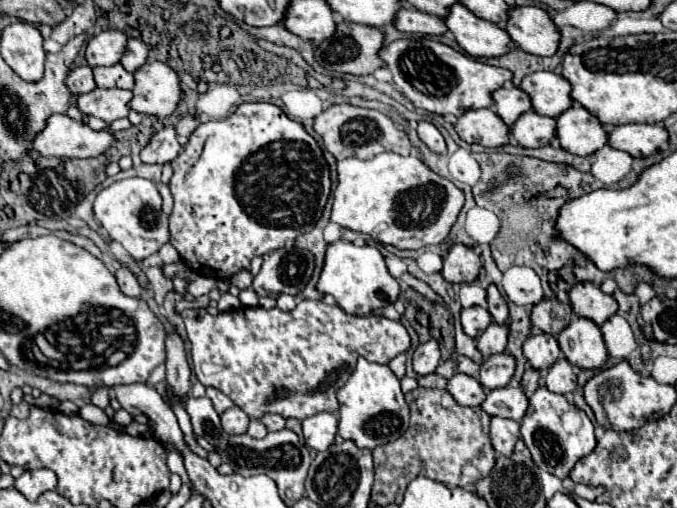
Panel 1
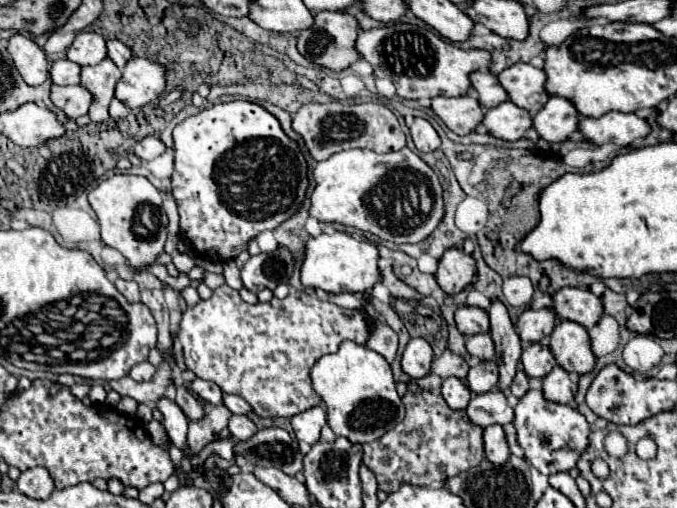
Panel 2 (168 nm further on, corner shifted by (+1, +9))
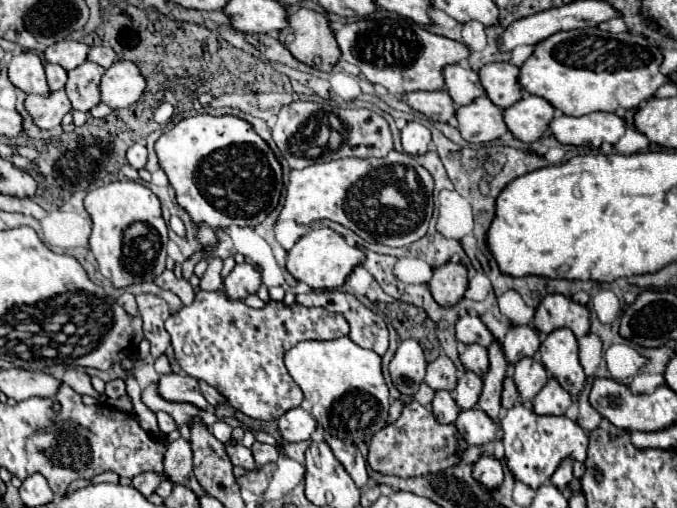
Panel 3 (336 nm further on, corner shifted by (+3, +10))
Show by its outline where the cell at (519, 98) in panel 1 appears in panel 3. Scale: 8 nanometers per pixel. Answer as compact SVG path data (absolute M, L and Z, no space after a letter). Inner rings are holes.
M449 65L445 67L445 85L455 105L469 105L473 97L485 95L477 73L467 65Z

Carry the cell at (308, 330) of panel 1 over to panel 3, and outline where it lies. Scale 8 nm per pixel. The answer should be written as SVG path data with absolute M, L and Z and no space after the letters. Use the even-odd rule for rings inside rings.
M199 291L189 307L183 307L179 313L167 319L165 329L171 335L175 359L187 375L215 387L225 395L227 403L241 413L261 421L275 421L289 409L299 407L305 399L301 387L293 381L293 377L289 377L289 371L285 369L285 353L301 341L331 341L345 337L349 333L349 323L345 321L345 317L341 317L341 313L331 313L323 307L305 307L299 303L285 305L283 301L269 301L261 309L251 309L243 301L229 301L223 291Z

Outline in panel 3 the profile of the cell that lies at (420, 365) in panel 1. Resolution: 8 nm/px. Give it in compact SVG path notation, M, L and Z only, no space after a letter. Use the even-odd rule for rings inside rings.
M405 339L397 347L395 357L389 363L389 373L395 387L403 395L415 395L421 381L425 379L425 353L415 339Z

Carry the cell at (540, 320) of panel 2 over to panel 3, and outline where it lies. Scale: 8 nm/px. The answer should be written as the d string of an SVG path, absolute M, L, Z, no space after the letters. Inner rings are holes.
M513 325L503 339L503 351L509 363L517 363L521 357L535 357L539 345L539 333L531 325Z

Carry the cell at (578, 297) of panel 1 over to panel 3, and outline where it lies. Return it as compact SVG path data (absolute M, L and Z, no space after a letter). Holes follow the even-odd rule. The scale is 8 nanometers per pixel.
M555 293L539 303L533 327L541 335L547 335L559 327L569 327L575 333L575 337L583 337L589 333L591 315L585 305L573 301L571 297Z

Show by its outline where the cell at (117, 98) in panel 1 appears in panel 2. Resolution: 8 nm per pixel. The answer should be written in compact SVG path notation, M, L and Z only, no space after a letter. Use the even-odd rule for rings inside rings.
M51 84L51 102L67 114L67 118L77 118L87 114L89 104L93 102L91 94L81 86L55 86Z

